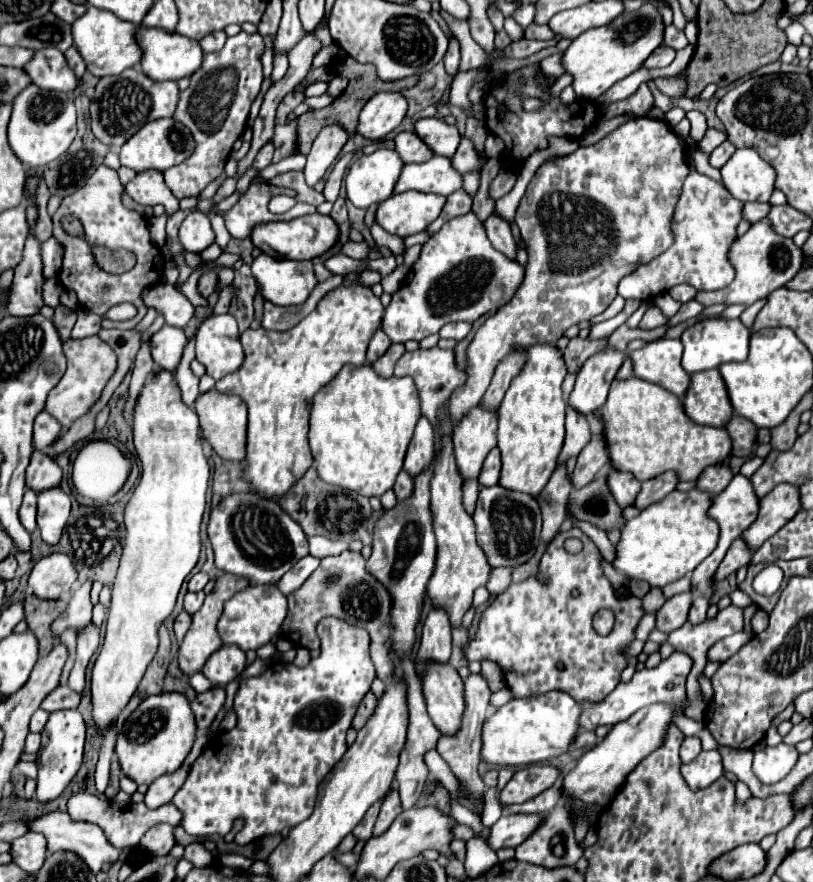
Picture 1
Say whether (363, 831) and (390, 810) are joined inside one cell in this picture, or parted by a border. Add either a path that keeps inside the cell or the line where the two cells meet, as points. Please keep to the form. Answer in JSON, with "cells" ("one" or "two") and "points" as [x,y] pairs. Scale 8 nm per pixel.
{"cells":"two","points":[[373,835],[374,824],[376,823],[378,814],[380,813],[381,801]]}

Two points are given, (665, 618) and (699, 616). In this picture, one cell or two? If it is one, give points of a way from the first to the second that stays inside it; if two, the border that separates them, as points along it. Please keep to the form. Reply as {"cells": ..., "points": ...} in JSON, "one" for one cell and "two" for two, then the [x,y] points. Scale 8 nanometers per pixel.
{"cells":"two","points":[[687,621],[689,611],[696,593]]}

